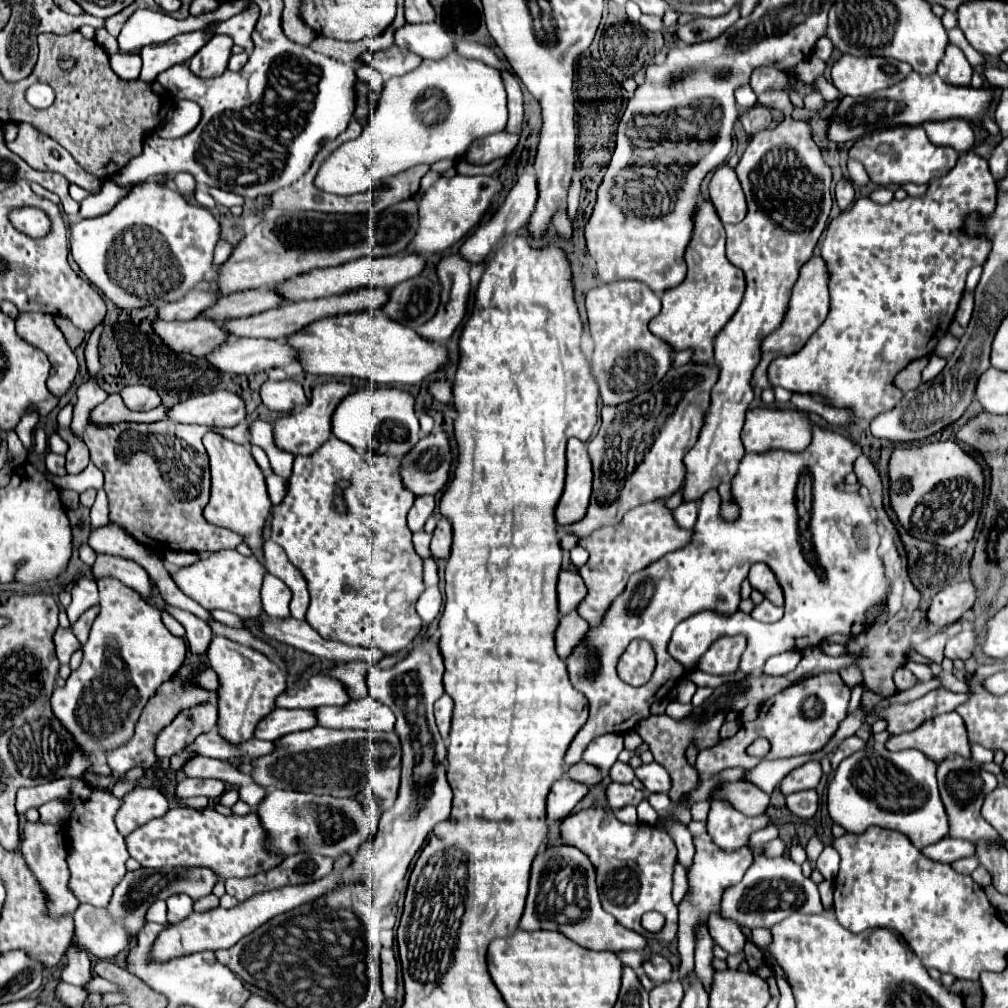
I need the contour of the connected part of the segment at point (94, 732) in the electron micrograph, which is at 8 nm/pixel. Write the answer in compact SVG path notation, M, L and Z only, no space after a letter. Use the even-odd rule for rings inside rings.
M113 577L97 579L99 585L99 597L101 597L101 611L97 619L93 621L91 633L87 643L83 645L83 663L77 671L71 673L65 687L57 687L51 697L51 707L55 717L67 727L67 731L73 733L77 743L87 751L89 755L111 751L123 743L127 743L133 737L135 723L149 701L149 697L155 693L155 689L169 681L183 665L187 645L183 637L175 637L169 633L169 629L161 621L161 611L155 607L149 607L137 591L125 587L121 581Z

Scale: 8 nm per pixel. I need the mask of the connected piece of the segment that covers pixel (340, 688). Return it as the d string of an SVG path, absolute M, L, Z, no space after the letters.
M313 675L299 679L283 695L277 697L277 707L285 709L317 709L323 705L347 705L351 701L345 685L329 675Z

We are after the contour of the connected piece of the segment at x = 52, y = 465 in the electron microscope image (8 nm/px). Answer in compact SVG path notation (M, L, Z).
M49 453L45 457L45 467L55 473L55 475L65 475L65 457L63 455L55 455L55 453Z

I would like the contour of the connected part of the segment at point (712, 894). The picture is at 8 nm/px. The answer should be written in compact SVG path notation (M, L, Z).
M701 835L697 839L693 839L695 843L695 861L691 865L691 871L687 873L689 879L689 887L691 893L685 895L683 903L679 905L679 933L677 933L677 941L679 941L679 953L681 953L681 967L679 967L679 979L683 985L687 985L687 975L691 975L693 971L693 951L695 951L695 925L703 919L707 919L707 915L711 911L719 909L721 903L721 895L727 887L739 883L739 879L743 879L745 871L749 869L749 865L753 863L753 853L749 847L743 847L735 853L725 853L721 851L715 843L711 843L709 835Z

